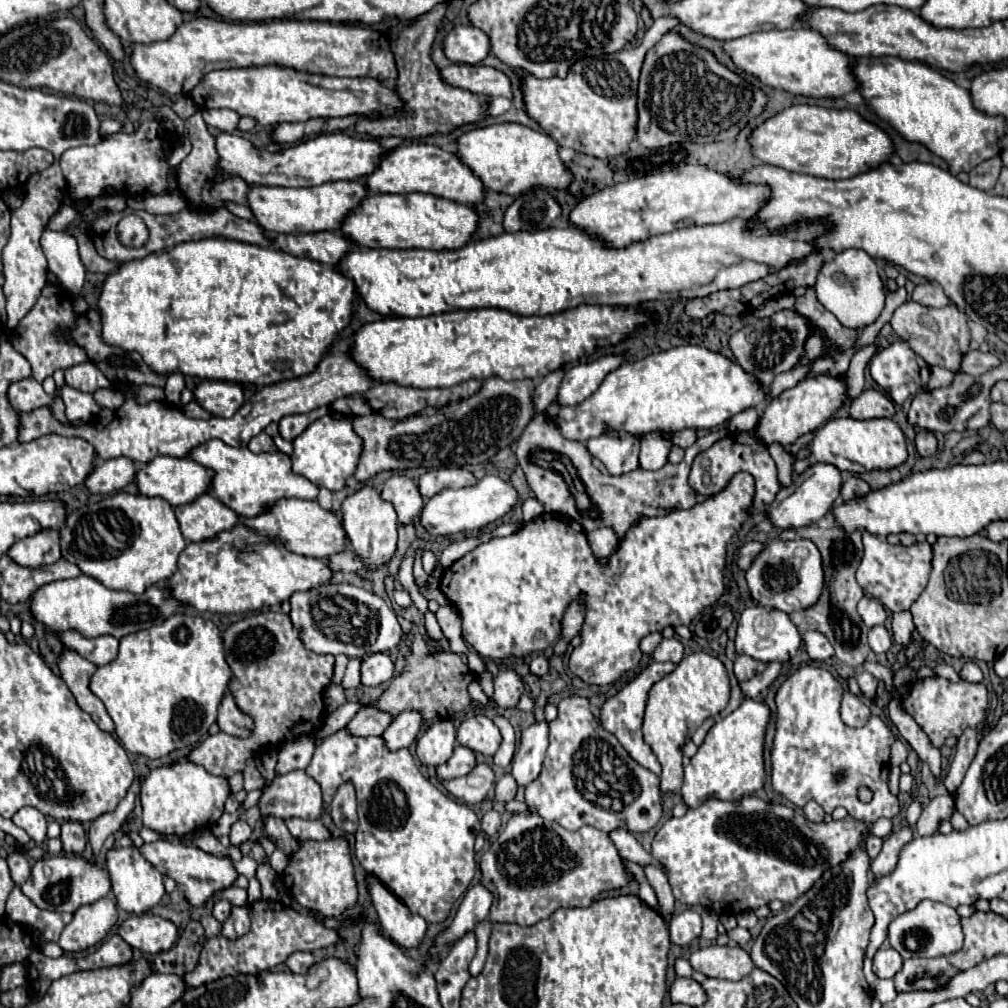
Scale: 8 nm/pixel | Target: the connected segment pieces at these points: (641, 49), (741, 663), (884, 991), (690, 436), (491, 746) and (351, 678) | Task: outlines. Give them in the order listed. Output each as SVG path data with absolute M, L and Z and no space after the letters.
M660 17L646 31L644 41L634 49L622 49L612 55L588 57L576 63L566 79L550 77L536 79L524 73L524 101L526 111L540 127L558 141L562 147L570 147L578 153L598 159L616 157L628 153L630 143L636 139L636 101L638 101L638 77L646 51L680 21L676 17Z
M744 653L738 655L736 661L734 661L734 673L736 673L738 681L750 679L750 677L754 677L756 673L764 671L766 667L768 667L768 663L764 663L764 661L756 661L754 657L744 657Z
M864 959L864 975L866 975L866 981L868 981L870 989L874 991L874 997L880 1003L888 1003L898 995L896 987L894 987L894 981L882 981L872 973L872 961L870 959Z
M684 429L684 431L678 431L672 439L676 445L680 445L682 449L690 447L694 441L696 441L696 431L694 429Z
M476 715L476 717L466 719L458 727L456 739L460 745L464 745L476 753L488 755L488 757L492 757L502 743L500 729L494 725L492 719L488 719L484 715Z
M352 659L348 663L342 685L344 685L344 689L356 689L360 685L360 661L358 659Z

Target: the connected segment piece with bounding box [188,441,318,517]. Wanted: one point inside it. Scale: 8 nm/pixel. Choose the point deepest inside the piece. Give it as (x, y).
(249, 484)

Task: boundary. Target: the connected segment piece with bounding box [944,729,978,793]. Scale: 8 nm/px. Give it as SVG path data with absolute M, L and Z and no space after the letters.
M966 729L956 745L956 755L954 761L950 765L950 771L944 779L944 787L954 793L960 785L960 781L964 779L964 773L968 771L968 765L974 761L974 757L978 748L978 741L976 741L976 729Z

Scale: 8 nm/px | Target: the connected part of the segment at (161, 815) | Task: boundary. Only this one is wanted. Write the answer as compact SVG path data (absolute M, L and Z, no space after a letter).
M174 763L172 767L158 767L150 771L140 789L140 801L144 809L144 827L160 833L188 833L214 825L224 813L224 801L230 789L224 777L208 773L194 763Z

